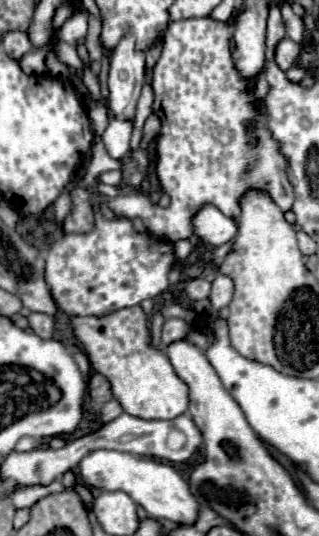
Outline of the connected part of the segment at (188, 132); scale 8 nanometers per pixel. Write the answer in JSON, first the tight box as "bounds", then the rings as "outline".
{"bounds":[100,16,294,242],"outline":[[[212,16],[172,22],[170,28],[166,30],[162,56],[154,66],[154,80],[152,80],[154,114],[162,122],[162,128],[156,136],[156,178],[162,190],[170,196],[170,206],[168,208],[152,206],[148,198],[140,194],[120,196],[120,198],[102,196],[100,200],[106,202],[118,216],[142,218],[142,222],[158,238],[170,240],[170,242],[178,242],[194,234],[192,214],[204,204],[214,204],[222,214],[230,218],[238,218],[240,214],[238,202],[248,188],[266,190],[272,196],[272,200],[280,206],[280,210],[288,212],[294,204],[294,190],[286,176],[286,158],[280,154],[278,142],[272,140],[266,128],[266,108],[254,106],[254,100],[264,100],[268,92],[264,72],[256,78],[254,92],[246,88],[248,88],[248,80],[240,78],[230,56],[230,26],[226,22],[214,20]]]}

